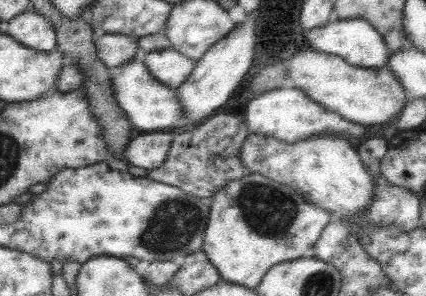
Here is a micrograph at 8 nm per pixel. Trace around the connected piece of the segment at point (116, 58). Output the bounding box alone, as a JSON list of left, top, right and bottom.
[94,34,138,69]

